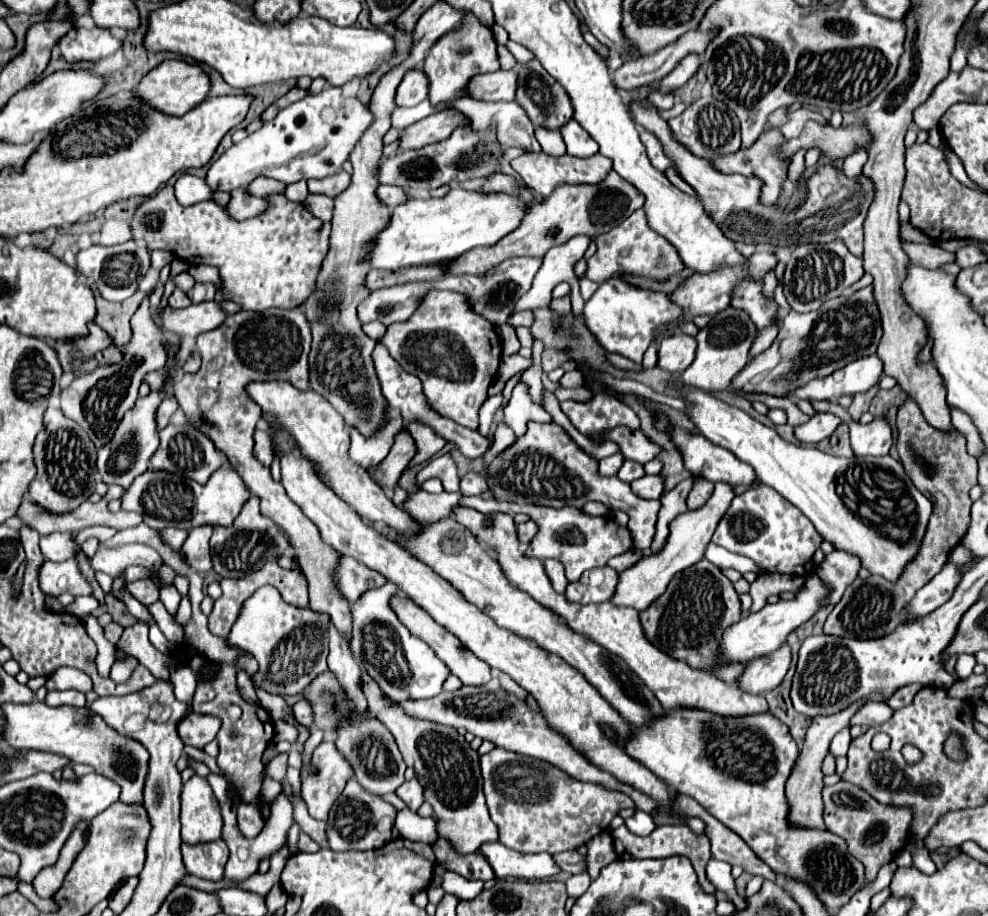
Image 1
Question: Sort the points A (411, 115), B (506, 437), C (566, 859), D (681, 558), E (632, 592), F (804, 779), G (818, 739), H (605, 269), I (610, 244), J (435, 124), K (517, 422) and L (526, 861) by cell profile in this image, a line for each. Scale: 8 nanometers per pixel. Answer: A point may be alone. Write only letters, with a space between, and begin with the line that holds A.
A
B
C
D E
F G
H I
J
K
L

